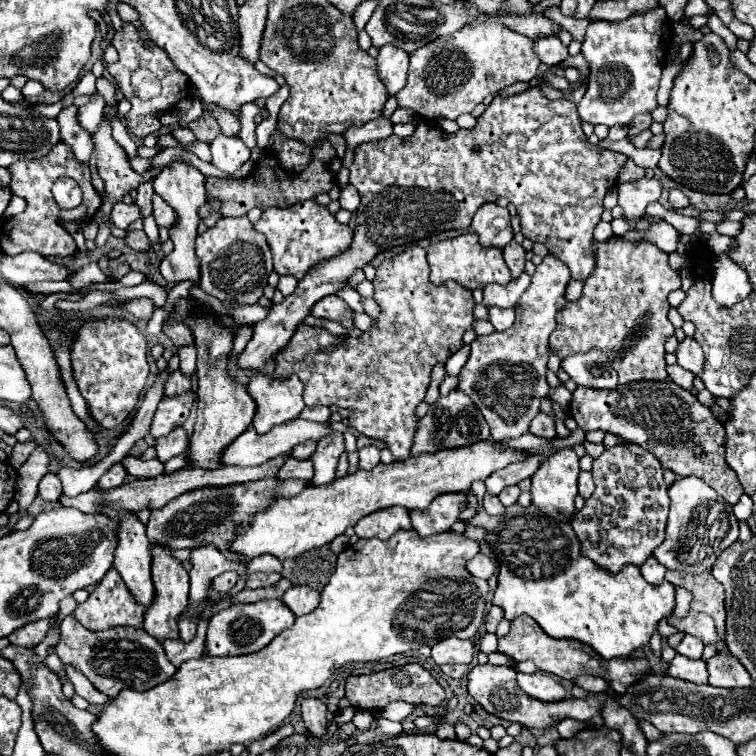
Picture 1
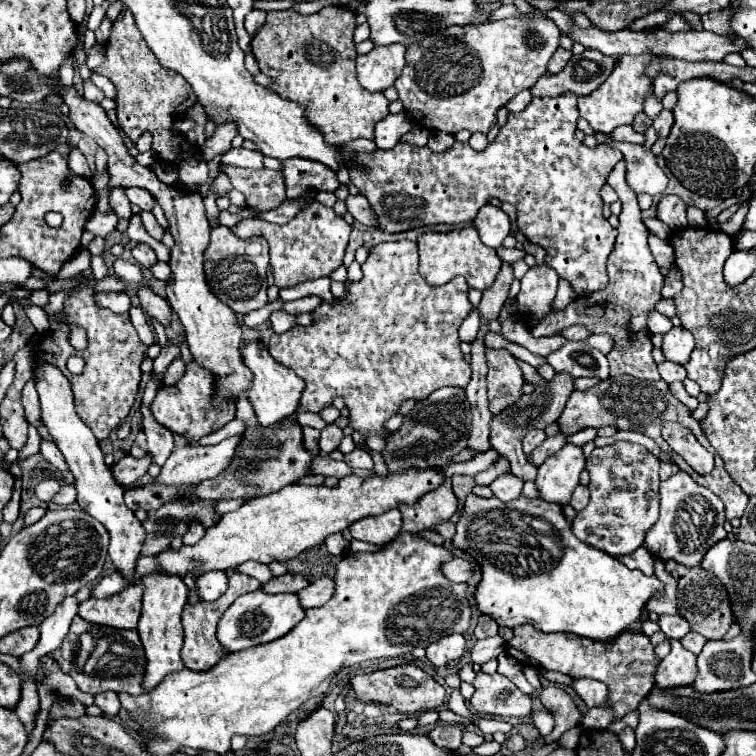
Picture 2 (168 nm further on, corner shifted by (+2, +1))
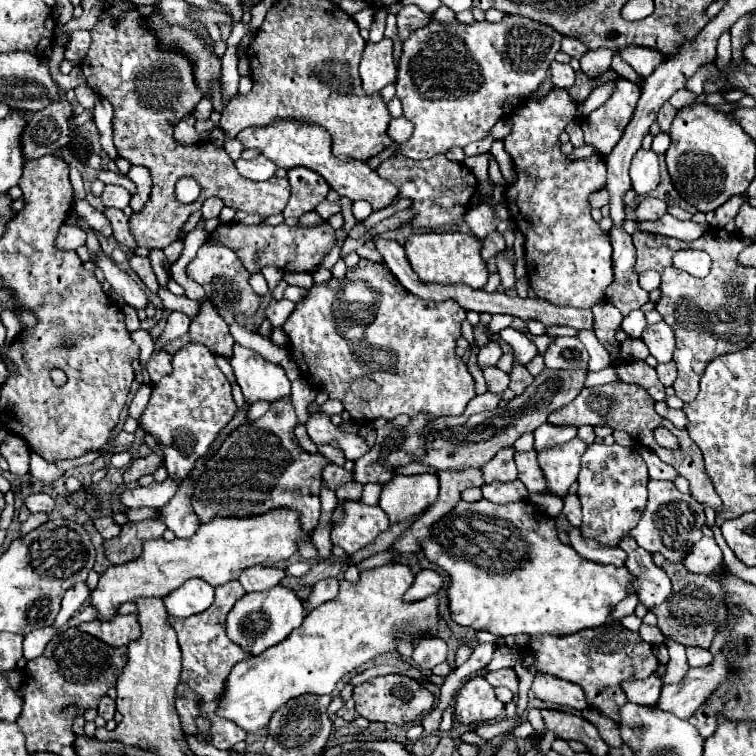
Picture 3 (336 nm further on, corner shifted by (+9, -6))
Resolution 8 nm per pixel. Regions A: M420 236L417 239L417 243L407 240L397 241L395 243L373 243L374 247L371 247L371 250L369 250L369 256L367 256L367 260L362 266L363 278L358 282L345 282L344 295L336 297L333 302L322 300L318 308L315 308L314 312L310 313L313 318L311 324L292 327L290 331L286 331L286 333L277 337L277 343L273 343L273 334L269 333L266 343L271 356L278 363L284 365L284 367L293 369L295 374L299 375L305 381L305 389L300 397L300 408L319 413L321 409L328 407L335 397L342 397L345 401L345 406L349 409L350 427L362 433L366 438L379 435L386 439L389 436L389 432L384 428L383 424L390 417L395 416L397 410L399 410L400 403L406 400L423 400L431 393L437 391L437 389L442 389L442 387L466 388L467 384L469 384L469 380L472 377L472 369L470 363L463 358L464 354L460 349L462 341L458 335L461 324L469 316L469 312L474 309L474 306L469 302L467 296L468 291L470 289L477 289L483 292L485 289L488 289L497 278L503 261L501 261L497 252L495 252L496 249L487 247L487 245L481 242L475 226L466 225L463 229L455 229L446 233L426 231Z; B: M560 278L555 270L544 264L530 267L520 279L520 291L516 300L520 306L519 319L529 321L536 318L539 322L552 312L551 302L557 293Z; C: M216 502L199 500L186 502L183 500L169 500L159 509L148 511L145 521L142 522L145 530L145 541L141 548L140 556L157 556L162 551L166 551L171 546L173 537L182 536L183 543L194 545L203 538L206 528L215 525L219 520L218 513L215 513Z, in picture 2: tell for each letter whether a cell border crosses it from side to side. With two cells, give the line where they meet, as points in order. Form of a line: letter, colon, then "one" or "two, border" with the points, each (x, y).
A: two, border (417, 243), (417, 269), (430, 284), (442, 285), (459, 275), (470, 288)
B: one
C: two, border (205, 528), (196, 519), (193, 519), (182, 535)

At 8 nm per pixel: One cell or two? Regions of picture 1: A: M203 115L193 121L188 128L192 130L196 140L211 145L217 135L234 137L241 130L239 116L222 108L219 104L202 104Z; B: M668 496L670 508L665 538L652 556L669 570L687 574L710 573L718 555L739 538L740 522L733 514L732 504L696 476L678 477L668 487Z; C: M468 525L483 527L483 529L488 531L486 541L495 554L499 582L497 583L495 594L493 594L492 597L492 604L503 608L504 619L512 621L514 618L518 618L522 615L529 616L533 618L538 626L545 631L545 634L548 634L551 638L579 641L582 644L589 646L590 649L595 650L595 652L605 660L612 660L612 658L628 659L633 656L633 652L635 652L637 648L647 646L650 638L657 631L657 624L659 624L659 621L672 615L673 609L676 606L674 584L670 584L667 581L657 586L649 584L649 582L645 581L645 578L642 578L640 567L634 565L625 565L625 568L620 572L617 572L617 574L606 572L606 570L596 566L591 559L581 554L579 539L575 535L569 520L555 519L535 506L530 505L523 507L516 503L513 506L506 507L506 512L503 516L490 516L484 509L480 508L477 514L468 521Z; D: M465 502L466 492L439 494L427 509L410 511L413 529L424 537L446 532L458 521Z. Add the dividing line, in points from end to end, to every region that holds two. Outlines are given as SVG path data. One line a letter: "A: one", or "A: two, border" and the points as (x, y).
A: two, border (203, 111), (207, 112), (217, 122), (222, 134)
B: one
C: one
D: one

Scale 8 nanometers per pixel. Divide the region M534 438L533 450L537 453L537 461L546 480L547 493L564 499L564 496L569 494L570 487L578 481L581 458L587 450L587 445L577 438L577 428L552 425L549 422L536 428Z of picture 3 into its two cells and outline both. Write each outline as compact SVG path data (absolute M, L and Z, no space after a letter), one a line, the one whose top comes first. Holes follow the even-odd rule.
M547 422L534 431L535 441L533 450L539 453L547 448L563 446L575 437L577 437L577 428L573 426L552 425Z
M573 438L563 446L547 448L537 453L537 461L544 475L547 493L563 498L578 481L581 458L587 445L580 438Z

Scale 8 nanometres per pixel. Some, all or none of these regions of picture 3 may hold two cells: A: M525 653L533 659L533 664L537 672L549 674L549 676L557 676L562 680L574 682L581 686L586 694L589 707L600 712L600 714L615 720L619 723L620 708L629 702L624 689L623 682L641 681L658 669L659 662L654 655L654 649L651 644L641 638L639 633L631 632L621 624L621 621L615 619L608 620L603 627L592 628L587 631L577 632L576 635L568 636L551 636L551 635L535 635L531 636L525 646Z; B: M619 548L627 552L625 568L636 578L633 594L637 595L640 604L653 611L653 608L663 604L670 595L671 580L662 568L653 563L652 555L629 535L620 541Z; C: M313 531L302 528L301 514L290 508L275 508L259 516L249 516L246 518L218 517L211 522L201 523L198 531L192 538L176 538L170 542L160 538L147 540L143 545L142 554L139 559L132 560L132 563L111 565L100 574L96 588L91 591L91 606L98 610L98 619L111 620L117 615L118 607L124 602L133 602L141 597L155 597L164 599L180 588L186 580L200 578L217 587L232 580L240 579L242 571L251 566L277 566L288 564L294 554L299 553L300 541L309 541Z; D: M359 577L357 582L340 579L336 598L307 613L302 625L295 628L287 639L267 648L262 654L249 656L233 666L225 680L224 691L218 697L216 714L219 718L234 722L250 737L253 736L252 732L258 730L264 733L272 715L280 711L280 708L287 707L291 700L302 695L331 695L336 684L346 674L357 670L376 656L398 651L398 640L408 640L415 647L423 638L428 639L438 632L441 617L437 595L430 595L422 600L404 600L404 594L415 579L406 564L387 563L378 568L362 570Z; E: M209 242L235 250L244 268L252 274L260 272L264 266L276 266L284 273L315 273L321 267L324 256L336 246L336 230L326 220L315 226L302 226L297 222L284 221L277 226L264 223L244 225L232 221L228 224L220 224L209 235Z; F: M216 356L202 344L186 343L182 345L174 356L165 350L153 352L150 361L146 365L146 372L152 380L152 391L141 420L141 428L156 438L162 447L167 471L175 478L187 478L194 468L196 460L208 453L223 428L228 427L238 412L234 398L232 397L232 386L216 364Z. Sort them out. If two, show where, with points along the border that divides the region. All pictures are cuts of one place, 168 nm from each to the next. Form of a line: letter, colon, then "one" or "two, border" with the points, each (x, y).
A: one
B: one
C: one
D: one
E: one
F: two, border (173, 356), (171, 358), (172, 370), (153, 384)

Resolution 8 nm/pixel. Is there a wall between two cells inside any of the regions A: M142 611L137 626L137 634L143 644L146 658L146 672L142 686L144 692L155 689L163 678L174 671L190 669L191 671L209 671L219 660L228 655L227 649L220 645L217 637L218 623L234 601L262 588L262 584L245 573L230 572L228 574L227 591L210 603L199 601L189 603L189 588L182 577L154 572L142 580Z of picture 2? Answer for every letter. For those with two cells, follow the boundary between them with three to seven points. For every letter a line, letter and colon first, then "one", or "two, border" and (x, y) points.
A: two, border (188, 602), (181, 612), (183, 644), (180, 657), (186, 667)

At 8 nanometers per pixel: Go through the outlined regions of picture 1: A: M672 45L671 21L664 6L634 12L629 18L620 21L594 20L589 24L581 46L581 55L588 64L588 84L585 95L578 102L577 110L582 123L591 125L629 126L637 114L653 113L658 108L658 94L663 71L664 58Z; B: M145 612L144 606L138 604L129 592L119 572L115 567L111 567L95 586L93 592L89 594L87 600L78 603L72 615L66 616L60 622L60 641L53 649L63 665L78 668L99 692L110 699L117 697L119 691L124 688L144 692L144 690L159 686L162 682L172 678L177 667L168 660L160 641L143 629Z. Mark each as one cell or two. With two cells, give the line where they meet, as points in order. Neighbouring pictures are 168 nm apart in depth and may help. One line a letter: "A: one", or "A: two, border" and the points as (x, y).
A: one
B: two, border (71, 616), (81, 625), (93, 631), (100, 631), (115, 625), (131, 625), (142, 629)

